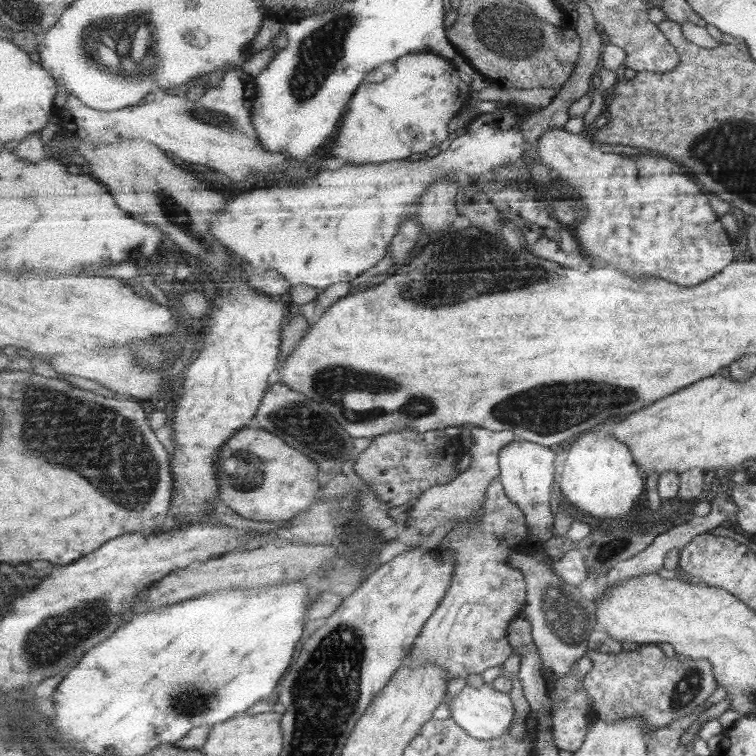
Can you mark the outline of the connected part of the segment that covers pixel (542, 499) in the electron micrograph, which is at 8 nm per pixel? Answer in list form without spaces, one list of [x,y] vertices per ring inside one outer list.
[[[517,439],[499,452],[499,476],[507,497],[523,511],[527,523],[528,543],[543,545],[552,537],[554,516],[550,509],[550,489],[554,480],[554,451],[550,447]]]

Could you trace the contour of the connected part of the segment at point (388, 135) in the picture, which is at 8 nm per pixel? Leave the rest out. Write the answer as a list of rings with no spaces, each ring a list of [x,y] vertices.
[[[412,53],[398,60],[398,74],[386,82],[364,82],[356,92],[356,98],[348,106],[342,128],[328,156],[346,158],[352,165],[384,163],[408,159],[412,154],[426,154],[432,148],[444,148],[449,144],[450,122],[466,108],[472,86],[466,84],[460,76],[460,69],[452,61],[436,53]]]

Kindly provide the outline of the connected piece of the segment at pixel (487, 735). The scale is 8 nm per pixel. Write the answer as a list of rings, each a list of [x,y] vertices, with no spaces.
[[[490,684],[480,687],[467,686],[451,702],[452,717],[454,717],[468,734],[480,740],[492,740],[502,737],[515,717],[515,706],[509,694],[496,690]]]

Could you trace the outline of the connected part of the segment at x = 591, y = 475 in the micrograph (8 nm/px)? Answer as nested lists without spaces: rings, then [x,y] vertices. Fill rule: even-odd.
[[[607,426],[600,428],[606,431],[604,437],[597,437],[590,430],[567,444],[568,456],[560,478],[560,490],[566,502],[578,512],[599,520],[618,519],[630,512],[634,500],[645,488],[646,478],[635,464],[628,446],[608,434]]]

